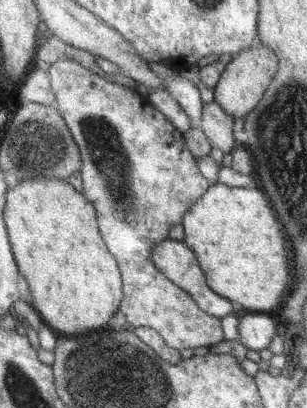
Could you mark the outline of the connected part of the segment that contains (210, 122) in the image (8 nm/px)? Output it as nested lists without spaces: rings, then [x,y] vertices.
[[[218,103],[204,104],[198,127],[206,133],[212,147],[228,154],[241,144],[241,138],[232,131],[233,125],[234,117],[220,108]]]

